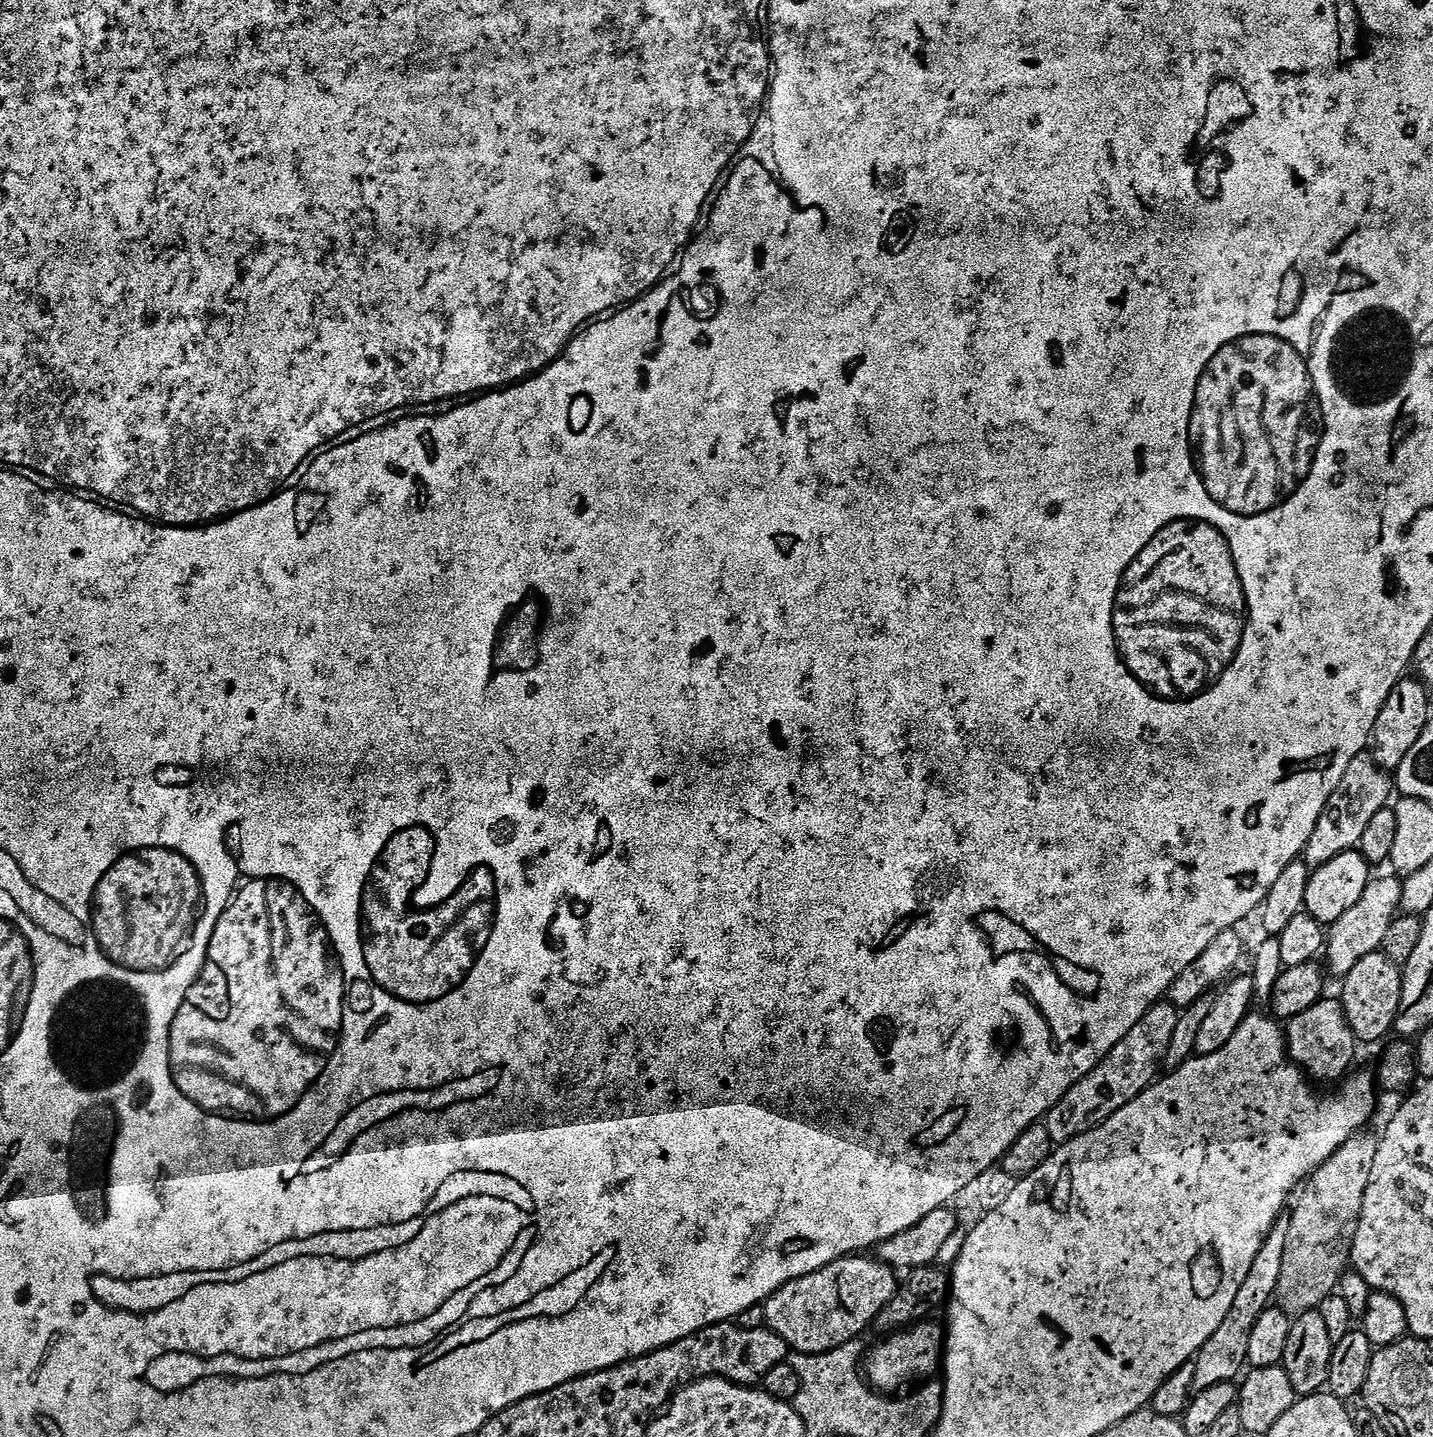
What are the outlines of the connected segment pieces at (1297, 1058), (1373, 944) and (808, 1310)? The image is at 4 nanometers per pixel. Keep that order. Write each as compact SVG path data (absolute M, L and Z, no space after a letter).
M1337 997L1322 998L1310 1008L1289 1019L1286 1026L1288 1028L1286 1027L1284 1033L1289 1059L1302 1067L1311 1079L1335 1083L1349 1073L1356 1052L1360 1049L1360 1043L1349 1026L1342 1003Z
M1394 874L1368 881L1361 889L1358 902L1329 927L1325 939L1324 958L1326 956L1331 972L1338 975L1338 978L1345 977L1364 956L1381 949L1388 928L1399 913L1397 889L1401 887L1401 883L1401 879Z
M864 1254L842 1256L802 1278L794 1278L786 1282L774 1295L764 1301L762 1311L764 1311L765 1321L763 1320L763 1323L771 1331L777 1332L793 1353L806 1356L823 1357L824 1352L832 1354L838 1346L848 1344L852 1340L860 1340L863 1332L875 1325L878 1314L882 1314L887 1304L886 1289L890 1286L890 1275L893 1273L889 1264L883 1264L878 1258L867 1260L866 1257L867 1255Z

